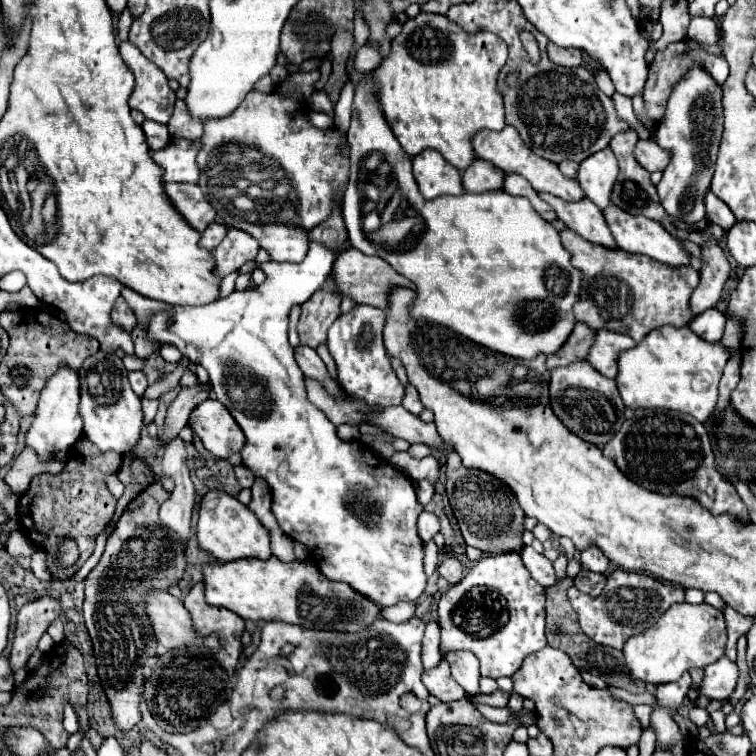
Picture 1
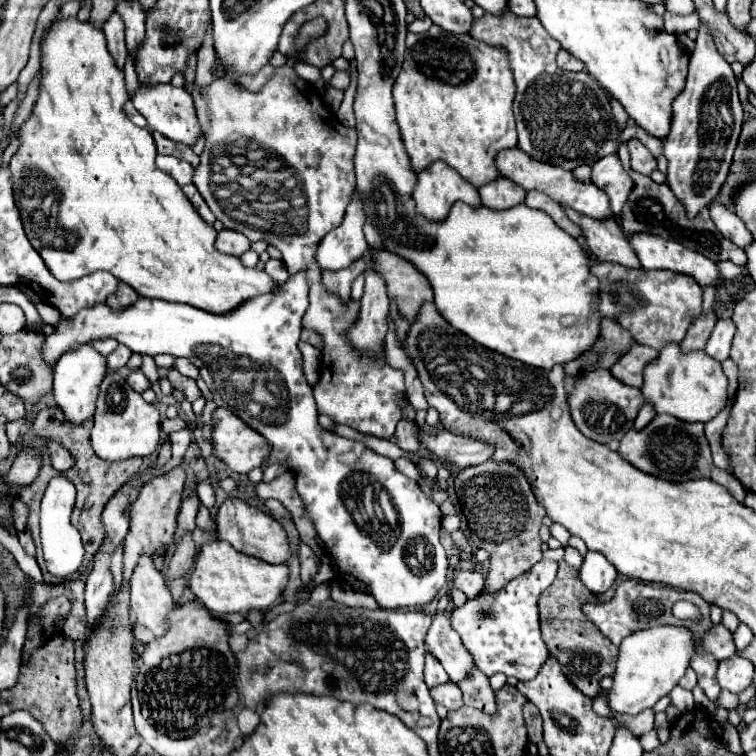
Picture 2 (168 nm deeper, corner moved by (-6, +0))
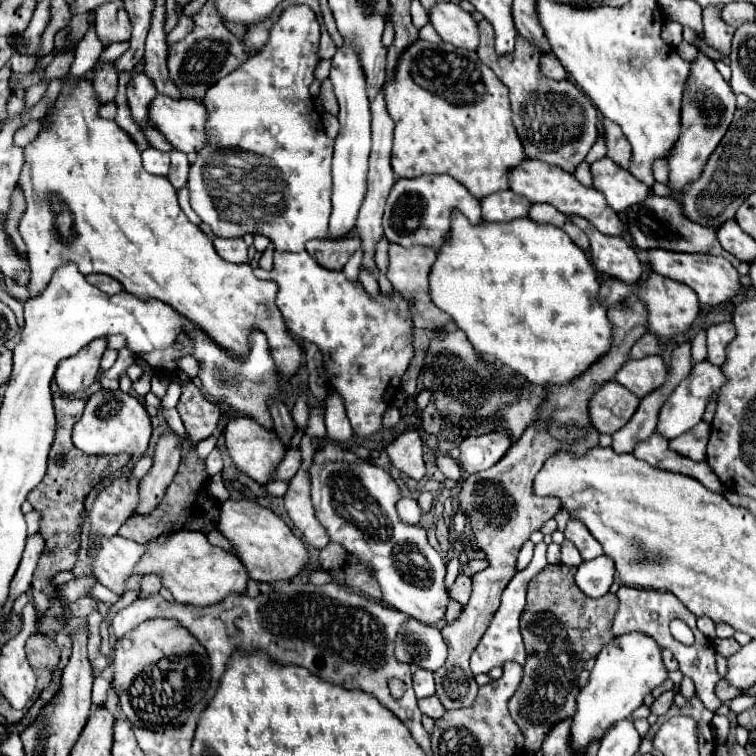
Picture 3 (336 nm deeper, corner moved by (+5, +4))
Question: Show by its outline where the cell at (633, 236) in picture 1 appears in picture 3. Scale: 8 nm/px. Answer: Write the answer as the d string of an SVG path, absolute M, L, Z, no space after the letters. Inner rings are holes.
M653 248L647 250L647 266L667 278L673 278L677 282L683 282L691 286L701 304L717 306L727 302L735 292L741 290L739 282L739 272L731 266L731 262L723 256L711 256L711 254L683 254L683 252L673 252L673 250L663 250L663 248Z

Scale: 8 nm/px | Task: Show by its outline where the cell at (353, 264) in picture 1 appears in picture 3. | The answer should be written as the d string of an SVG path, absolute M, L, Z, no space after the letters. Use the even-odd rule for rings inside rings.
M389 244L389 268L387 268L387 280L393 284L393 288L409 300L409 306L411 306L411 320L417 328L423 328L423 330L443 330L443 328L455 328L451 318L439 310L431 300L429 300L429 282L427 282L427 276L429 276L429 270L431 270L431 264L435 262L437 254L433 248L429 246L399 246L399 244Z

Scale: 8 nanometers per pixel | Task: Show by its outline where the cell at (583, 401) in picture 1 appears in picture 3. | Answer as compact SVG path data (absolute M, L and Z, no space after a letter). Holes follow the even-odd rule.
M615 380L603 382L589 400L591 424L601 434L613 434L629 422L639 406L639 398Z

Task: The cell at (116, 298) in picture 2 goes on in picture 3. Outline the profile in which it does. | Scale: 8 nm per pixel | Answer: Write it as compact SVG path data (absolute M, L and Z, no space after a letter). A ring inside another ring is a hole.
M89 274L87 280L89 280L91 284L95 284L95 286L97 286L101 292L105 292L105 294L117 294L117 292L123 288L115 278L105 276L105 274Z

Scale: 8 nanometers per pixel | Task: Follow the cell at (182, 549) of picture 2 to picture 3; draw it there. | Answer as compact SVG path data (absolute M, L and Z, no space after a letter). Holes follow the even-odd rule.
M143 576L139 588L141 588L141 592L155 594L155 592L159 592L159 588L161 588L161 578L159 578L159 576Z

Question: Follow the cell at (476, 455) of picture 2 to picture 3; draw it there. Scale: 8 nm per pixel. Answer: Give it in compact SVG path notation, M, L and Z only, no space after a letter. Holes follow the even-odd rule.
M489 432L481 436L467 436L459 442L459 452L461 452L459 466L467 474L485 470L493 466L497 460L501 460L501 456L509 450L511 444L513 444L511 438L497 432Z

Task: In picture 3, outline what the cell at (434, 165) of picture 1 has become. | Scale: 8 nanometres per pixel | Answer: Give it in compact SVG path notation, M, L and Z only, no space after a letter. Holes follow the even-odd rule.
M427 174L419 178L399 178L387 198L385 214L383 214L383 228L389 242L397 242L401 246L431 246L439 248L443 238L449 232L449 214L457 208L463 212L471 222L481 222L481 206L479 200L461 186L455 178L447 174Z

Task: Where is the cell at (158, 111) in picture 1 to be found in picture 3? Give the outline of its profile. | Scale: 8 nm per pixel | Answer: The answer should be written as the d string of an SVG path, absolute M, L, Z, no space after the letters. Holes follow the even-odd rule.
M157 94L149 104L149 124L155 126L175 150L185 154L205 146L205 106L201 106L201 102Z

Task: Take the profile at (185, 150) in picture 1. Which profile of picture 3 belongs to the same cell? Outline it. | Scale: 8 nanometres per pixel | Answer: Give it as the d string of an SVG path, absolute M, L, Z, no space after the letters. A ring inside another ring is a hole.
M145 148L143 150L143 168L149 174L157 174L157 176L167 176L169 174L169 154L159 152L155 148Z

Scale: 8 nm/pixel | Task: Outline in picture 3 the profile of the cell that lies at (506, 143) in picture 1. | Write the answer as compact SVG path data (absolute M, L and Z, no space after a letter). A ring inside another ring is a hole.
M525 160L523 164L509 170L509 188L513 192L529 198L529 202L547 202L547 204L555 206L563 214L583 216L603 234L621 236L621 232L623 232L623 224L621 224L617 212L613 208L609 208L603 194L597 192L591 186L583 186L573 174L561 170L559 166L545 166L545 162Z

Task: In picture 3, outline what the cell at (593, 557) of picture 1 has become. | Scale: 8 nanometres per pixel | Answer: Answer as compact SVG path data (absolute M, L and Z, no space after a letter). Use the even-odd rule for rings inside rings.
M597 556L589 562L583 562L577 568L575 582L577 586L591 598L601 598L609 592L609 586L613 584L613 560L605 556Z

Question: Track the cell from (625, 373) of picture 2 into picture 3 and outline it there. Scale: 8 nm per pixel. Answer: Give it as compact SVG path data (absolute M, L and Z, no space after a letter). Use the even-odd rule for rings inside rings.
M645 356L641 360L629 360L617 370L615 380L629 388L637 398L643 398L665 380L665 362L661 356Z

